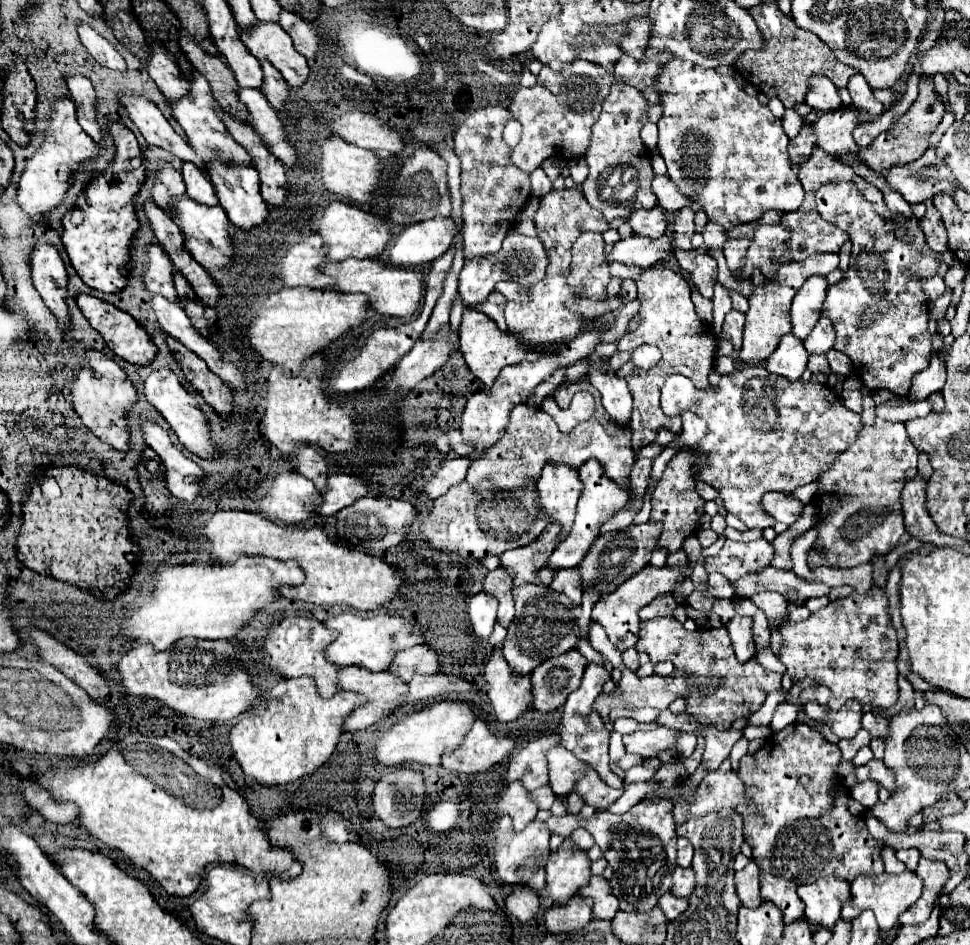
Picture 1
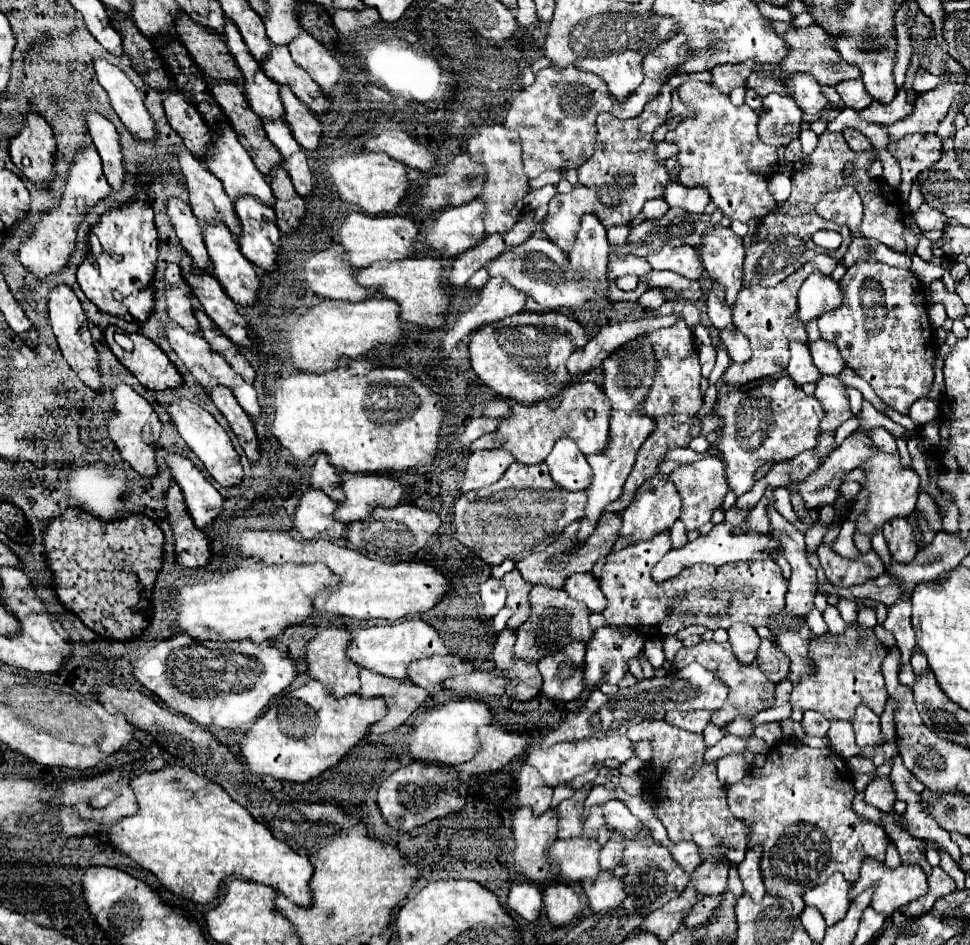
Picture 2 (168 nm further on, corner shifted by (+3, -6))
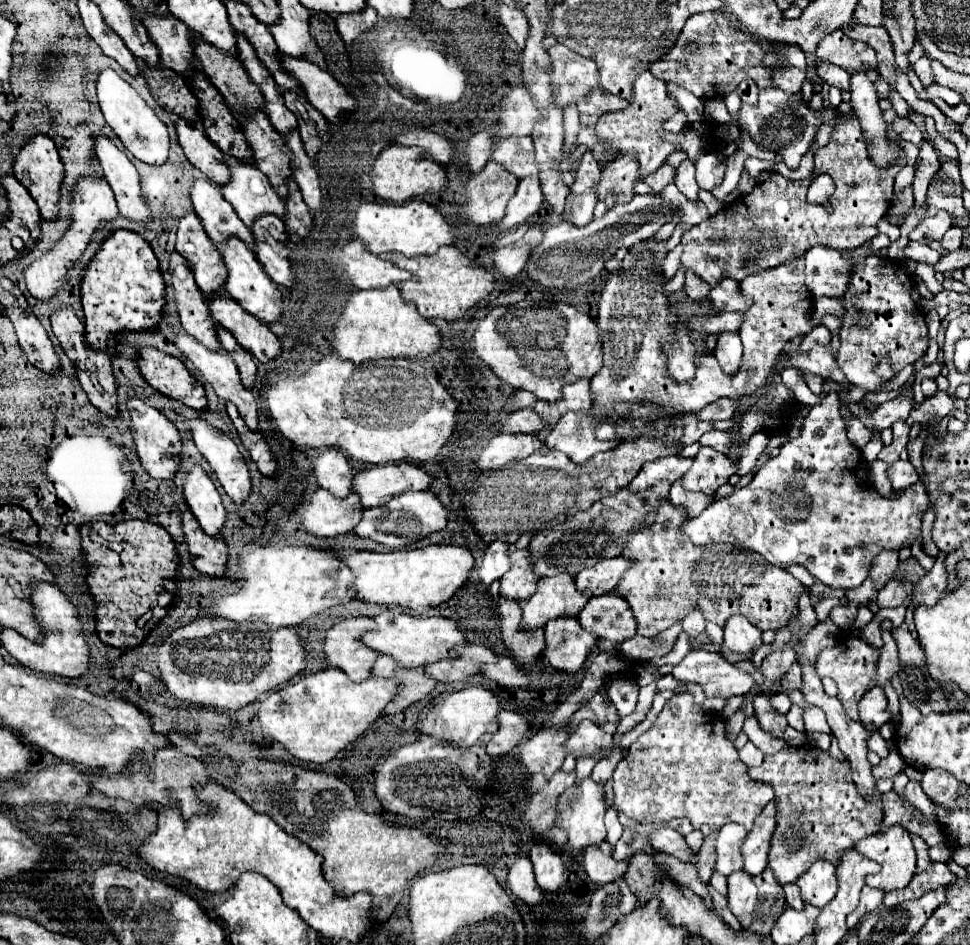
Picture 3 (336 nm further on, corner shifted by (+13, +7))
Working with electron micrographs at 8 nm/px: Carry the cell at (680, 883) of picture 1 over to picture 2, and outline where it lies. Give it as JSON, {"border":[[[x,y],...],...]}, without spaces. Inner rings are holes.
{"border":[[[703,862],[689,874],[689,884],[693,884],[701,896],[717,896],[727,888],[729,866],[731,862],[723,862],[723,866]]]}

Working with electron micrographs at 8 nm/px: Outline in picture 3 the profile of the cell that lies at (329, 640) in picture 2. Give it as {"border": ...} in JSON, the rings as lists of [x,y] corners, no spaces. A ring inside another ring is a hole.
{"border":[[[351,617],[339,621],[325,631],[325,655],[331,667],[343,669],[351,681],[359,683],[371,675],[379,651],[373,651],[361,641],[365,631],[375,631],[377,625],[369,617]]]}

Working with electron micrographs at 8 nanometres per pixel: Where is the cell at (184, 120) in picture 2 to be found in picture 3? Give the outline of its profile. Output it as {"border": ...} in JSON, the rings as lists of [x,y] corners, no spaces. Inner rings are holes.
{"border":[[[177,121],[177,135],[187,159],[199,171],[203,171],[209,181],[213,181],[219,187],[231,181],[231,173],[221,149],[217,149],[217,145],[213,145],[201,129],[189,125],[187,121]]]}

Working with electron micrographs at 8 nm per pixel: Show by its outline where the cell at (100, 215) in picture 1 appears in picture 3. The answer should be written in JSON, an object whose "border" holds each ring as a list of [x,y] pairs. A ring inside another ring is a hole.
{"border":[[[133,231],[111,233],[81,283],[83,311],[85,311],[85,341],[95,353],[115,353],[117,335],[131,331],[153,331],[163,319],[165,281],[161,277],[159,261],[149,243]]]}

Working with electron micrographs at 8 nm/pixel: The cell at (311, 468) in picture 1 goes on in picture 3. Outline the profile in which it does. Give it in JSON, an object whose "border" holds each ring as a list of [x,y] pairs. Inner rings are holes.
{"border":[[[327,449],[315,461],[315,477],[323,489],[335,497],[347,497],[353,491],[355,469],[337,449]]]}

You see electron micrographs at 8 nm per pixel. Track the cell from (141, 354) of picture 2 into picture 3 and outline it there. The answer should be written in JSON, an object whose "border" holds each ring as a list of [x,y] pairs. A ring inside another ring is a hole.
{"border":[[[143,349],[139,365],[145,381],[159,393],[177,399],[195,411],[207,409],[207,397],[201,381],[187,371],[181,359],[157,349]]]}

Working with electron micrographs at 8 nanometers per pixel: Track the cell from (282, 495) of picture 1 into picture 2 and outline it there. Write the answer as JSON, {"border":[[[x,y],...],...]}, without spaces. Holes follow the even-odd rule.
{"border":[[[309,488],[297,502],[297,508],[291,516],[297,532],[305,540],[313,540],[319,536],[329,536],[329,538],[343,538],[347,532],[347,524],[337,522],[333,518],[337,502],[327,498],[321,490]]]}

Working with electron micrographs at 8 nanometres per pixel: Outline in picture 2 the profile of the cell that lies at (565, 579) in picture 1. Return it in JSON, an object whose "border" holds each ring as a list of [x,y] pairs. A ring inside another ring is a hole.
{"border":[[[573,574],[565,580],[563,590],[567,590],[569,598],[583,602],[591,612],[603,612],[603,608],[607,606],[607,600],[593,574]]]}

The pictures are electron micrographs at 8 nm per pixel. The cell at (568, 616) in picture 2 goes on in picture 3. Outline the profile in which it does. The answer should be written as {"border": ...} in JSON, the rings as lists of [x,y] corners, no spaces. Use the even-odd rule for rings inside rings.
{"border":[[[555,575],[543,577],[537,583],[537,593],[531,595],[523,603],[523,621],[525,629],[535,629],[537,625],[545,625],[551,619],[577,615],[585,601],[589,601],[589,591],[579,591],[575,587],[573,575]]]}

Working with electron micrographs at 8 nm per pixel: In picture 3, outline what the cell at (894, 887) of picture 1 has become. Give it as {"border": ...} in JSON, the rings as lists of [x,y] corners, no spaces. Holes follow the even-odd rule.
{"border":[[[901,825],[861,839],[855,849],[881,865],[881,873],[867,877],[869,887],[903,889],[915,875],[915,849],[909,831]]]}

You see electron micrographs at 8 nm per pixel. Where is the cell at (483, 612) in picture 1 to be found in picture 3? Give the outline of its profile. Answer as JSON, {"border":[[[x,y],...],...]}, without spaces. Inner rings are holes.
{"border":[[[497,539],[489,545],[489,549],[485,551],[485,557],[483,557],[483,563],[479,567],[479,577],[485,585],[491,585],[493,581],[501,579],[503,573],[507,573],[507,569],[511,567],[511,561],[509,561],[509,543]]]}

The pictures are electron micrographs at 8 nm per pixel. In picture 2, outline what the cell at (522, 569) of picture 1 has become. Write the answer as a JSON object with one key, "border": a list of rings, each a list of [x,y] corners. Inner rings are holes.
{"border":[[[607,512],[607,518],[603,518],[603,522],[599,522],[599,526],[595,528],[595,534],[591,534],[591,538],[587,538],[587,542],[583,542],[583,546],[575,546],[575,542],[571,542],[571,534],[575,534],[579,530],[579,524],[573,522],[571,526],[565,528],[565,532],[561,532],[561,536],[549,544],[545,550],[541,552],[533,552],[525,558],[521,558],[515,568],[521,572],[521,576],[531,582],[531,584],[543,584],[549,588],[561,588],[563,580],[575,572],[589,572],[593,568],[593,564],[597,562],[599,554],[609,554],[617,532],[621,528],[621,516],[615,512]]]}

